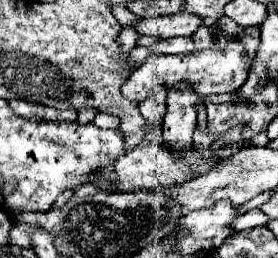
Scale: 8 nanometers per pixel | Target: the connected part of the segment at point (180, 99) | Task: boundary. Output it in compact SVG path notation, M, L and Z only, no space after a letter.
M172 88L168 92L168 112L164 118L164 144L182 150L192 144L196 130L196 104L200 96L194 90Z

